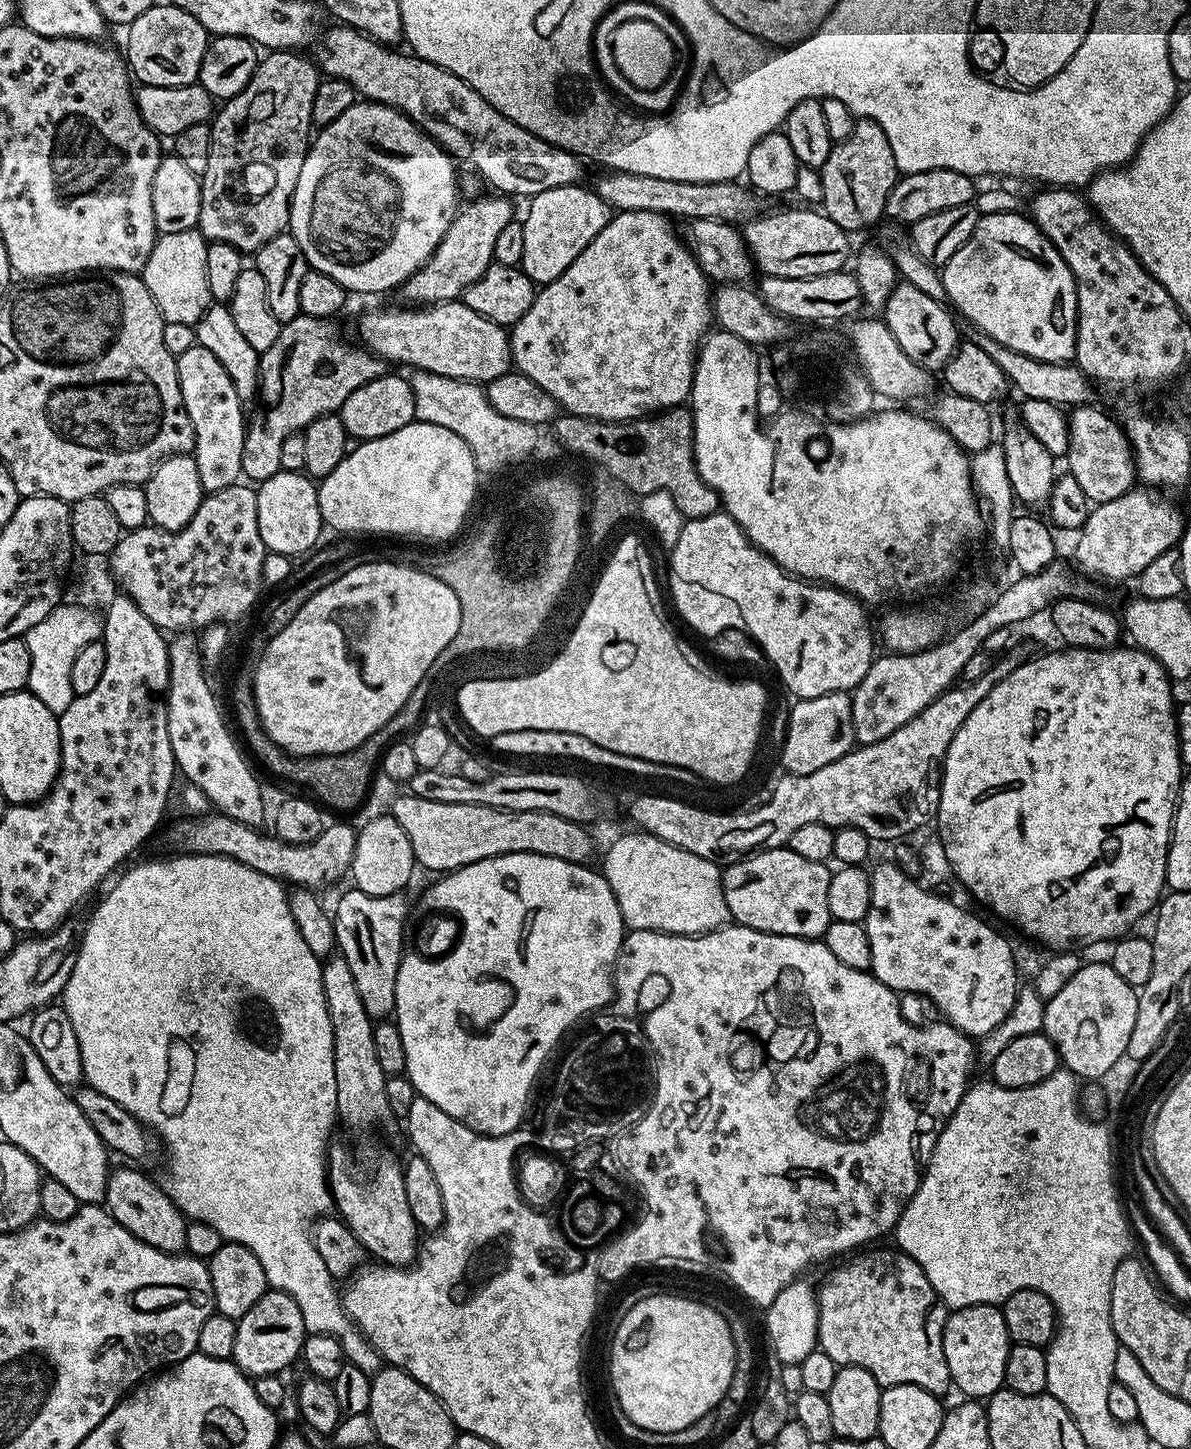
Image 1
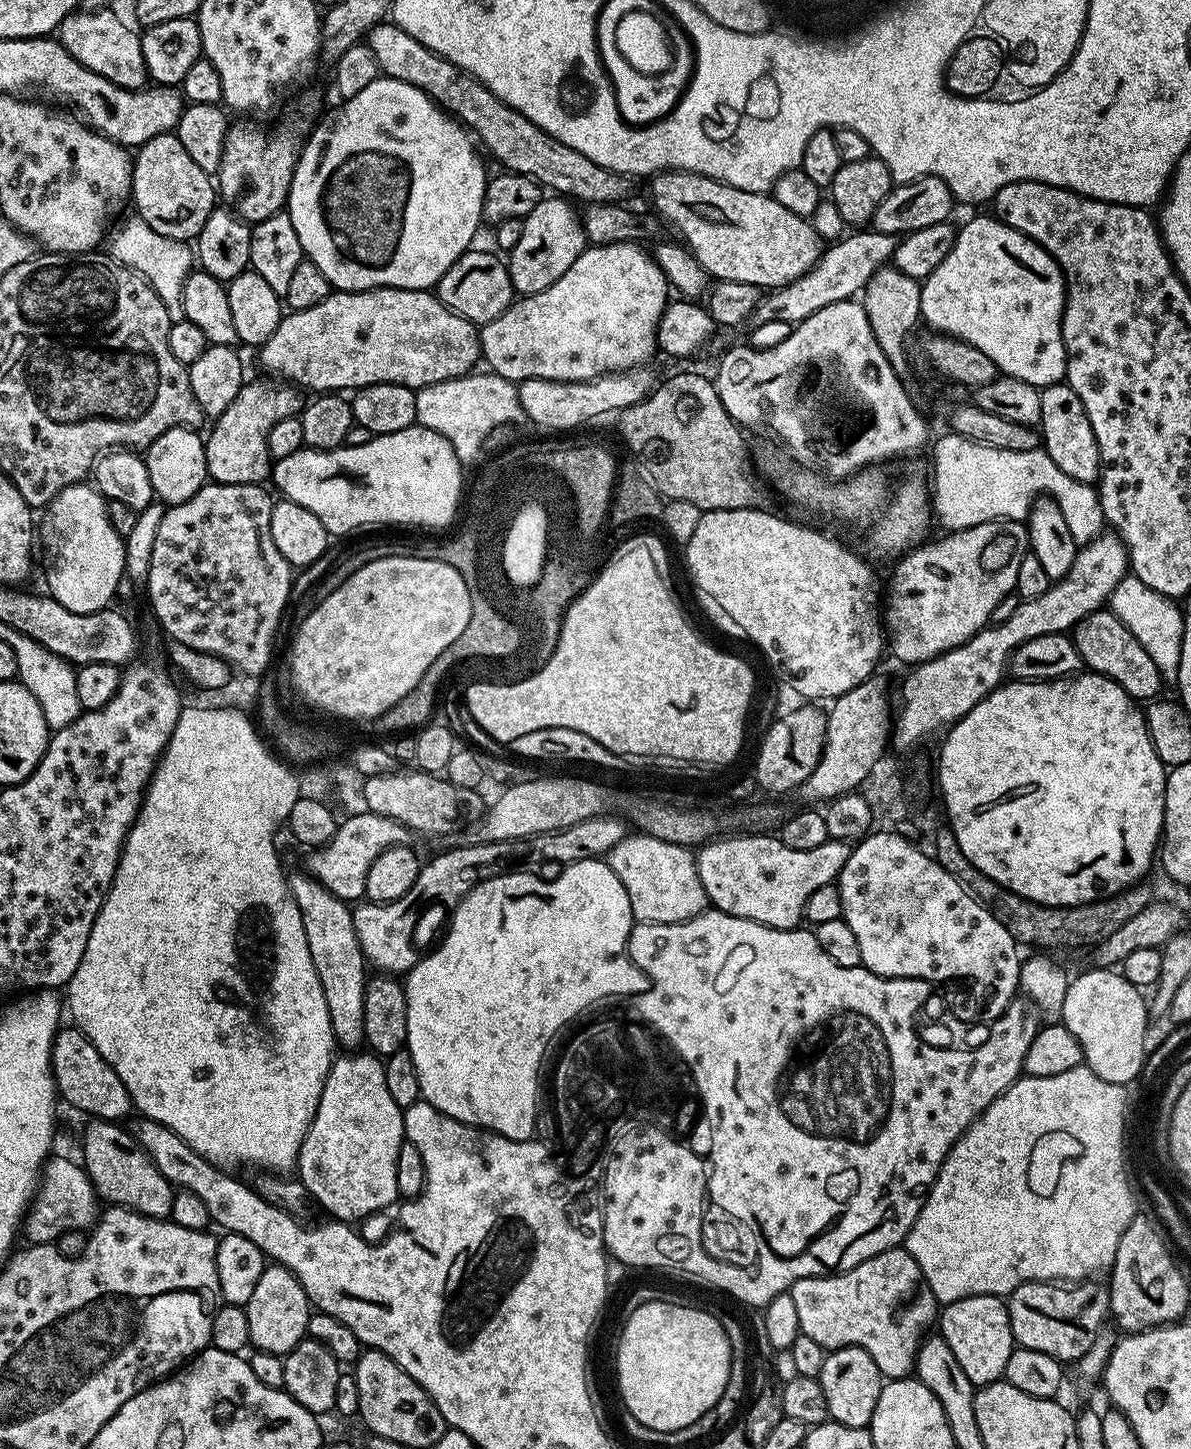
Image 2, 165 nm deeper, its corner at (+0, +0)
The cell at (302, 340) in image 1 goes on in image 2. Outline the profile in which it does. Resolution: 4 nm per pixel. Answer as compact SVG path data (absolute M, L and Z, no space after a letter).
M276 378L249 379L238 390L238 398L221 416L215 417L212 433L207 433L204 449L208 475L218 484L263 485L270 476L268 435L282 418L297 415L302 408L299 387Z

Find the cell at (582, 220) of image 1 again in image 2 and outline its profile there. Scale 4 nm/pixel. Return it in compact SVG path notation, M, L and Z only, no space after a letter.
M552 194L540 200L538 206L524 217L522 238L518 238L518 246L514 246L506 256L513 289L520 296L538 294L558 282L558 278L562 278L562 274L566 274L566 270L570 270L570 266L574 266L577 258L584 253L586 237L582 216L572 207L571 199Z

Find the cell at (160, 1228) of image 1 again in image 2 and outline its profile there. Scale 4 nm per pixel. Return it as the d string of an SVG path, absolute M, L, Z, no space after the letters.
M93 1119L89 1124L92 1125L84 1132L82 1163L101 1201L112 1206L119 1205L120 1191L123 1188L167 1189L169 1187L167 1178L160 1174L158 1166L154 1166L154 1162L145 1154L142 1146L127 1127L110 1120L98 1119Z

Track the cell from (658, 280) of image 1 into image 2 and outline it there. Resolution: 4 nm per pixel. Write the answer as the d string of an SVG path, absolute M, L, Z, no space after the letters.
M631 240L618 242L617 244L594 244L585 247L584 253L577 258L574 266L570 266L570 270L566 270L566 274L562 274L562 278L558 278L558 282L554 282L549 288L542 290L538 294L530 294L529 296L520 296L513 299L512 305L498 318L494 318L494 322L483 325L479 329L480 354L483 363L491 371L495 372L497 376L513 382L533 380L534 378L561 380L562 382L582 382L583 380L597 380L600 376L607 376L617 372L627 372L630 368L639 368L647 365L649 363L648 359L654 354L657 355L658 352L656 327L662 318L664 309L670 303L670 295L668 296L670 285L666 274L658 266L655 255L649 249L647 252L646 249L640 247L644 246Z

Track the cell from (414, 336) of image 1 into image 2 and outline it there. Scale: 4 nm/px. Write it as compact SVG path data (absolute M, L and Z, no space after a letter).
M371 288L365 292L341 292L334 290L322 302L318 302L318 306L310 306L310 310L289 311L287 314L281 315L278 330L274 330L274 334L270 334L270 338L266 343L259 345L258 352L260 352L261 366L268 371L265 373L271 374L281 381L291 382L304 390L313 388L313 393L316 394L336 394L341 390L348 390L344 388L359 390L368 388L371 384L401 384L407 388L419 390L443 380L453 380L459 376L469 375L482 360L480 354L480 333L477 325L471 324L469 320L462 318L457 312L451 312L441 302L439 296L431 291L419 292L418 290L406 290L405 288Z

